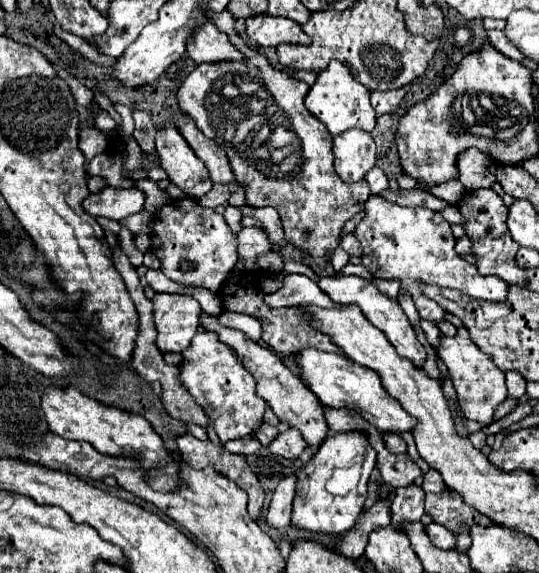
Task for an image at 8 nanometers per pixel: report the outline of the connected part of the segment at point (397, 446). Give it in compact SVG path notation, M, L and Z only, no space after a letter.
M384 434L384 440L386 440L388 450L392 450L394 454L406 453L406 442L398 434Z

